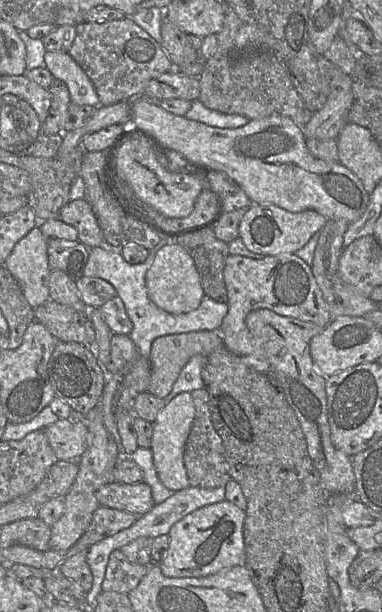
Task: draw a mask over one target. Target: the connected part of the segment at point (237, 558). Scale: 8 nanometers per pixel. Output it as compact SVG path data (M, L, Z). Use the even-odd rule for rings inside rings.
M227 499L189 513L170 528L169 547L159 564L162 574L172 578L203 577L244 565L244 520L245 511Z

